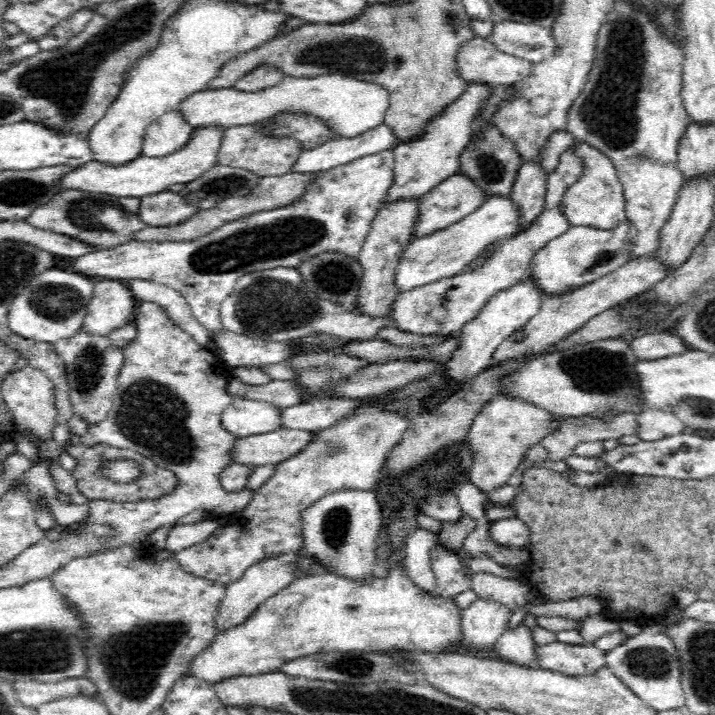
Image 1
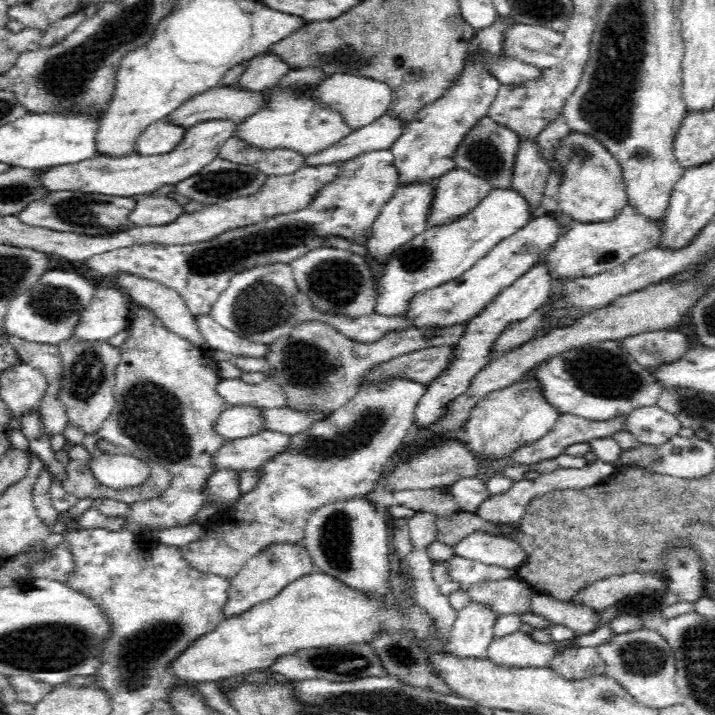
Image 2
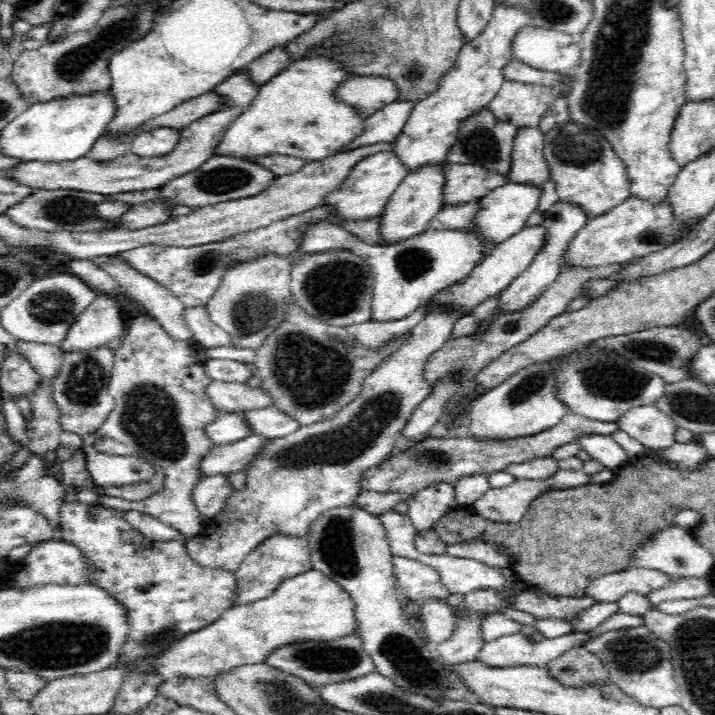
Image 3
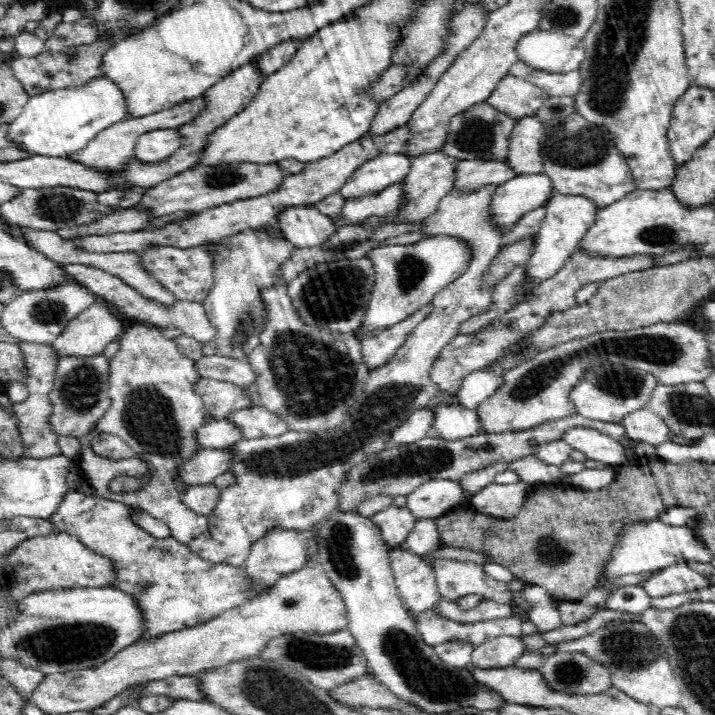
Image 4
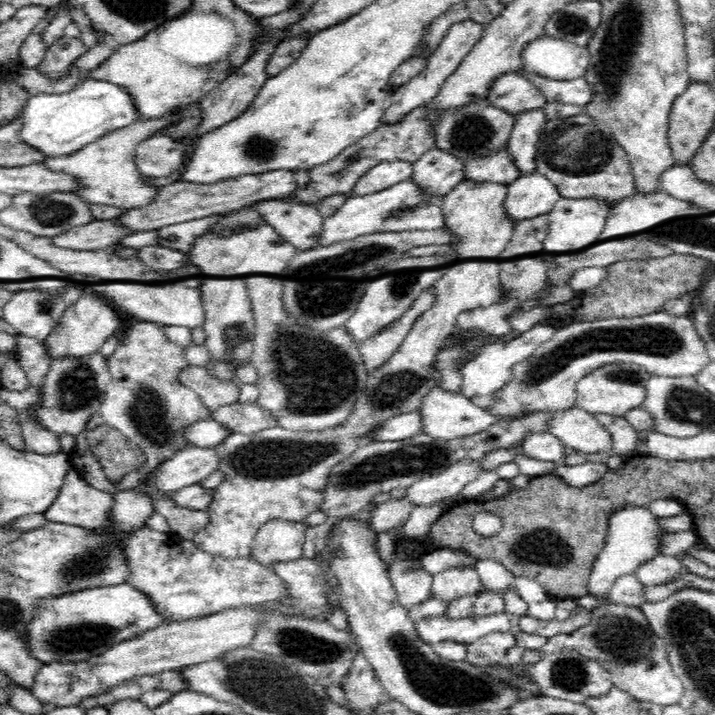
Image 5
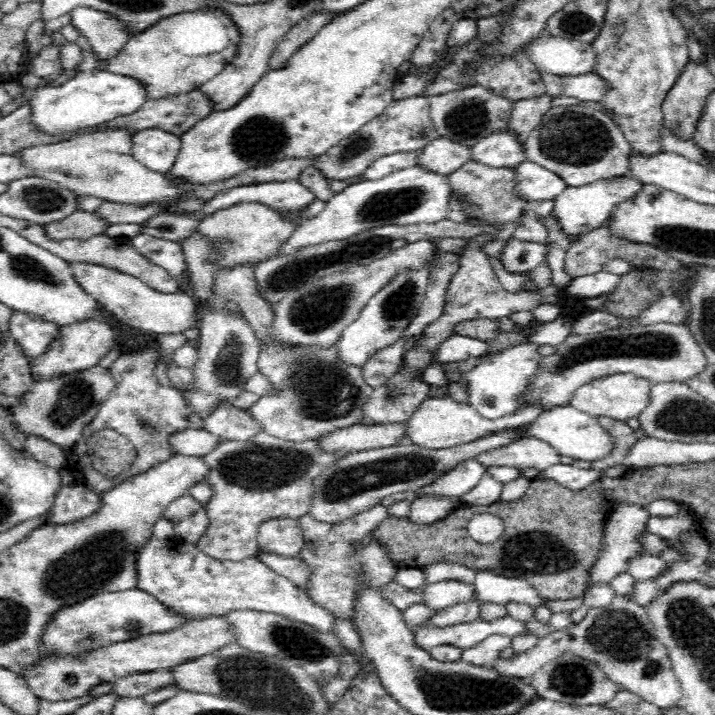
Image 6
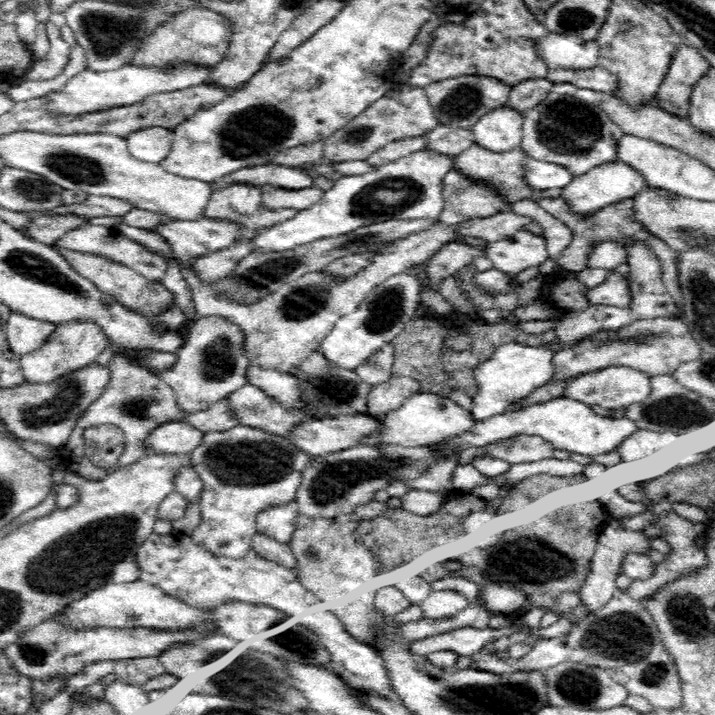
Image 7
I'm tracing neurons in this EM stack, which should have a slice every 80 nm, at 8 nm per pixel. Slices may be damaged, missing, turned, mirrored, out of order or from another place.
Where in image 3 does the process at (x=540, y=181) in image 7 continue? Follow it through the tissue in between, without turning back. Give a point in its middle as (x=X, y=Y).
(x=407, y=274)

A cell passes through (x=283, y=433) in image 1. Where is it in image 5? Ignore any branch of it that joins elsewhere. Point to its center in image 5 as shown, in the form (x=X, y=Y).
(x=193, y=465)

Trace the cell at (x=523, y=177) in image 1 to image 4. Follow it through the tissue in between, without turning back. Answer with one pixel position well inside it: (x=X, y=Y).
(x=524, y=155)

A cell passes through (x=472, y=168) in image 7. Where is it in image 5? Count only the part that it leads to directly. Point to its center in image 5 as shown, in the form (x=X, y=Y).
(x=278, y=474)

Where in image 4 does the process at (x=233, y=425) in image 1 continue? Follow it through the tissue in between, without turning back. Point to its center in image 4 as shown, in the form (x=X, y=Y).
(x=222, y=433)

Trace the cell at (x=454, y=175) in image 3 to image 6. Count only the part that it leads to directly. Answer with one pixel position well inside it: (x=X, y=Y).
(x=501, y=148)

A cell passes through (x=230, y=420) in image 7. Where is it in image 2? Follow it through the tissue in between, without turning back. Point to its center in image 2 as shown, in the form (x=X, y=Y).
(x=285, y=421)

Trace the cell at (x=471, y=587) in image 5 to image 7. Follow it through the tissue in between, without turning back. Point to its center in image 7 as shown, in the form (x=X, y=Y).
(x=438, y=604)

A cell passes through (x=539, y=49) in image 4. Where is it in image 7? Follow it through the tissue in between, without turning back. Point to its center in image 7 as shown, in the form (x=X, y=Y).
(x=558, y=51)

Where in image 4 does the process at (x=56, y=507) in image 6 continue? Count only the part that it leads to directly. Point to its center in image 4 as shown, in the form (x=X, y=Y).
(x=176, y=590)

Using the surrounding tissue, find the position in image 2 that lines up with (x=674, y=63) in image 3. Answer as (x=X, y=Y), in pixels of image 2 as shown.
(x=674, y=63)

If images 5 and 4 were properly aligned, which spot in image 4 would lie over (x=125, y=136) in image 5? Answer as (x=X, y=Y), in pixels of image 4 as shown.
(x=124, y=128)

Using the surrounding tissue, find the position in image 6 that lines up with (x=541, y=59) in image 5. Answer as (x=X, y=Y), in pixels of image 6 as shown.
(x=540, y=55)

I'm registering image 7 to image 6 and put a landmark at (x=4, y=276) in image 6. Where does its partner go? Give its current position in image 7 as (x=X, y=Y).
(x=0, y=268)

